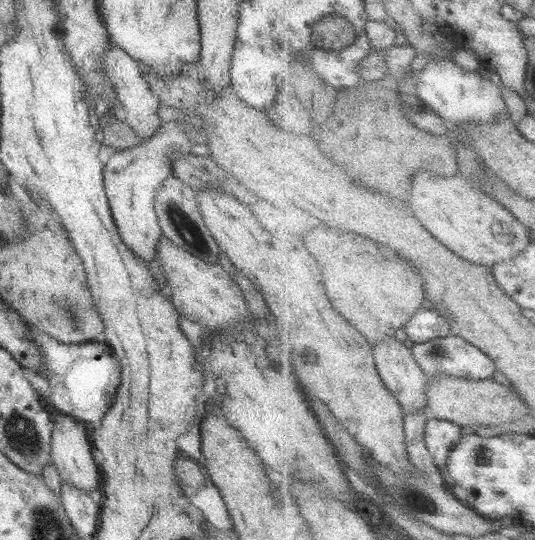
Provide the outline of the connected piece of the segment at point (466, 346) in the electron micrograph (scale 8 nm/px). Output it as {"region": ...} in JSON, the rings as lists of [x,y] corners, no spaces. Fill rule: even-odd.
{"region":[[[453,333],[446,337],[436,337],[436,339],[426,343],[415,344],[413,352],[426,373],[432,378],[445,373],[454,377],[482,380],[492,378],[492,375],[499,370],[497,362],[494,361],[493,357],[490,357],[489,353],[468,341],[465,336],[458,336]]]}

